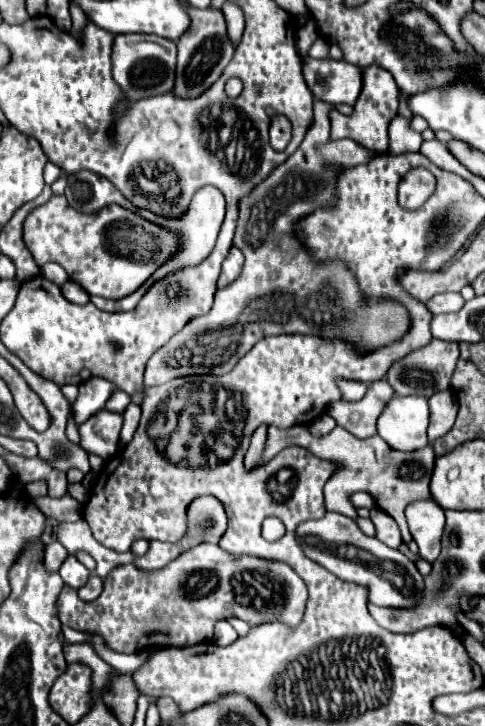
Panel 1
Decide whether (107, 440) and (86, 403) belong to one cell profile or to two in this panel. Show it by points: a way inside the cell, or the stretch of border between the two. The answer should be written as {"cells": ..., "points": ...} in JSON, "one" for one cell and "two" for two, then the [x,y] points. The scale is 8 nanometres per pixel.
{"cells":"two","points":[[79,427],[84,422],[86,422],[88,418],[91,418],[97,411],[105,409]]}

